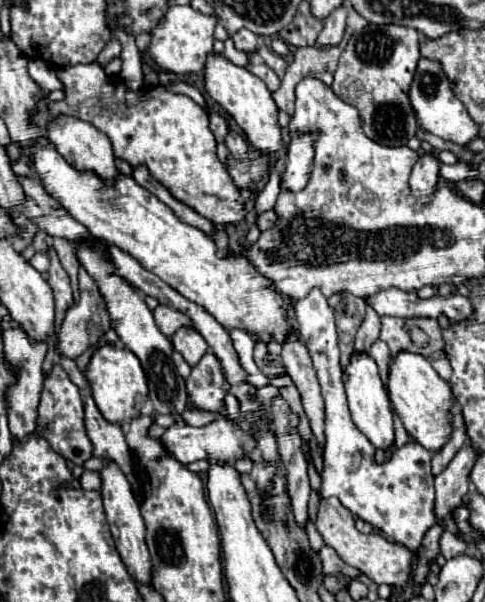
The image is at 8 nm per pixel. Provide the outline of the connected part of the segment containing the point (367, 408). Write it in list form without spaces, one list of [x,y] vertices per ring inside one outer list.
[[[363,351],[351,353],[343,373],[345,373],[345,393],[347,393],[353,423],[377,449],[387,449],[393,443],[393,409],[385,385],[379,377],[377,363],[369,357],[369,353]]]

